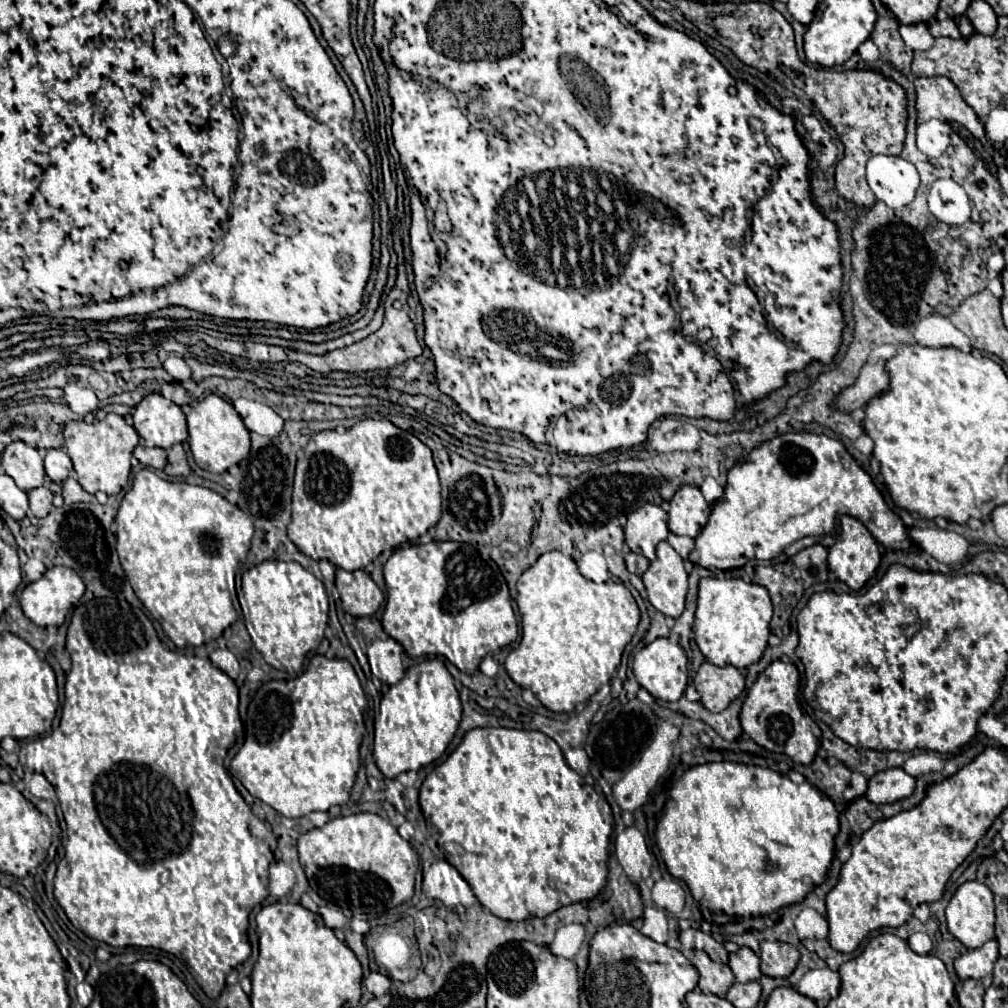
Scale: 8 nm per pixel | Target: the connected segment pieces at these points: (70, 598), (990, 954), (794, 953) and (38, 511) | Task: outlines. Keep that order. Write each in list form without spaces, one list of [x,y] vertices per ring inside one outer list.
[[[53,566],[37,582],[31,582],[23,588],[21,608],[23,608],[25,616],[31,622],[35,622],[37,626],[61,626],[65,622],[69,608],[83,596],[83,592],[85,592],[85,584],[73,568]]]
[[[985,942],[981,948],[967,950],[955,960],[955,972],[961,980],[979,980],[985,986],[991,986],[993,980],[993,964],[999,958],[997,942]]]
[[[761,942],[761,972],[773,978],[787,978],[799,962],[799,950],[785,942]]]
[[[39,486],[39,488],[31,490],[29,492],[29,508],[31,508],[33,516],[45,518],[51,512],[51,508],[53,508],[53,494],[51,494],[51,490],[45,488],[45,486]]]

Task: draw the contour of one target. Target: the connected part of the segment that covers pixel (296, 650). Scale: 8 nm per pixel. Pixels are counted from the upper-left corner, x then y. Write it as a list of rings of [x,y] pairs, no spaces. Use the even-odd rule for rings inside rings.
[[[267,560],[244,572],[241,591],[238,594],[238,600],[246,629],[255,648],[261,652],[261,656],[269,666],[289,674],[299,674],[303,670],[305,656],[321,644],[323,632],[329,622],[329,604],[327,604],[327,593],[323,581],[317,580],[309,570],[305,570],[297,562]]]

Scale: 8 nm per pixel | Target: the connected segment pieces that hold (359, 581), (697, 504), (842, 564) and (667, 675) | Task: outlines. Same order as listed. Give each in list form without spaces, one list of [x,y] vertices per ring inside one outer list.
[[[337,569],[335,577],[335,586],[341,594],[341,602],[343,602],[343,610],[351,616],[371,616],[377,612],[377,608],[383,602],[383,592],[379,590],[379,586],[371,580],[369,574],[365,574],[363,570],[355,570],[355,572],[348,572],[343,569]]]
[[[683,486],[669,502],[669,530],[677,536],[695,538],[709,520],[711,506],[697,486]]]
[[[843,516],[841,518],[841,534],[837,536],[835,544],[829,548],[827,562],[829,562],[831,572],[841,582],[845,582],[851,590],[861,590],[867,584],[867,580],[875,574],[875,570],[879,568],[881,554],[879,554],[879,546],[875,542],[875,538],[863,526],[863,522],[859,522],[857,518],[851,518],[851,516]]]
[[[659,638],[635,654],[633,672],[635,672],[637,682],[651,696],[655,696],[657,700],[665,700],[665,702],[675,702],[683,696],[685,686],[687,686],[687,654],[681,648],[681,644],[671,642],[669,638]]]

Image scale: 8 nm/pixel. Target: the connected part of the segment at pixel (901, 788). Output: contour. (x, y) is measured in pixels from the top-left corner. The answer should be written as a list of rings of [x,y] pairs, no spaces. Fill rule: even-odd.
[[[891,768],[877,772],[867,782],[865,798],[873,804],[887,804],[897,802],[901,798],[911,796],[915,790],[915,778],[909,776],[903,768]]]

